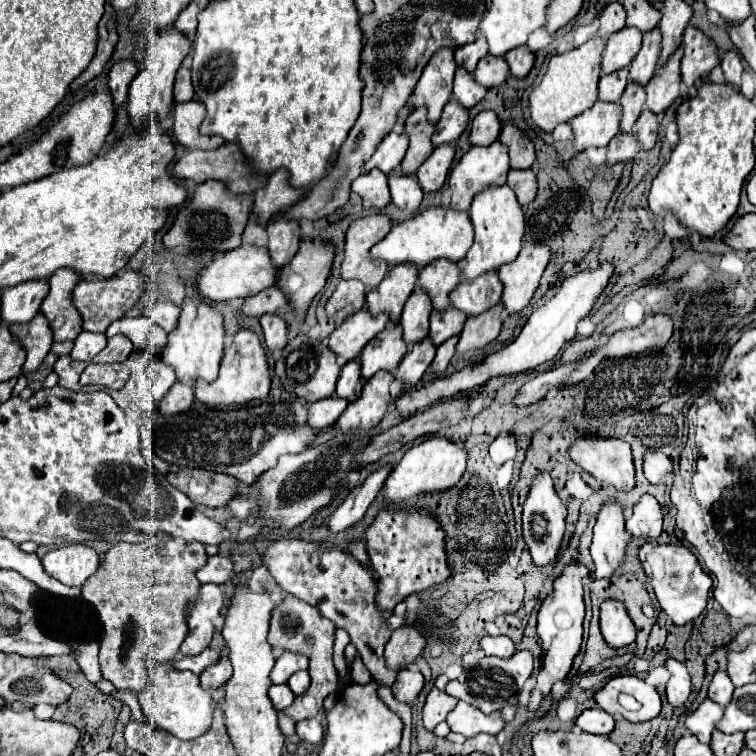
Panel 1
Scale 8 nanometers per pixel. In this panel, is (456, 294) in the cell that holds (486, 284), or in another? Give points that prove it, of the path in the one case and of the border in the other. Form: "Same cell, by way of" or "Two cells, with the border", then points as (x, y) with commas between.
Same cell, by way of (476, 307)

